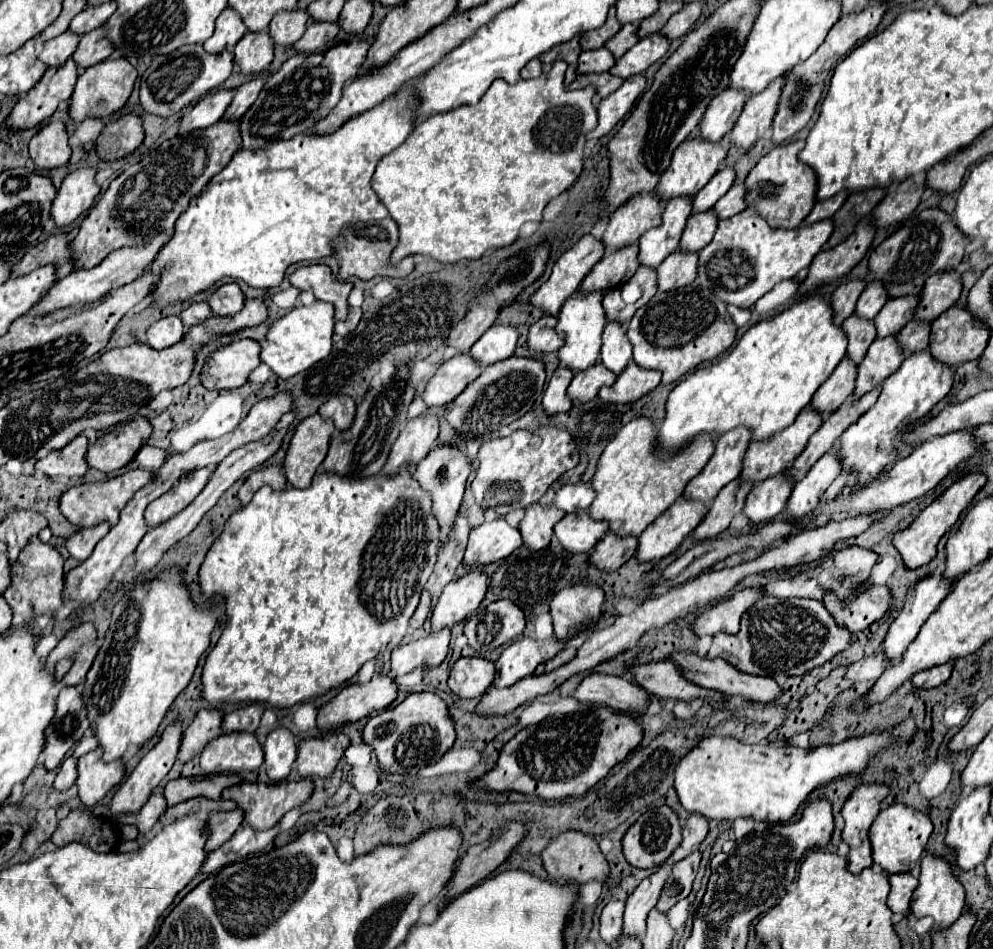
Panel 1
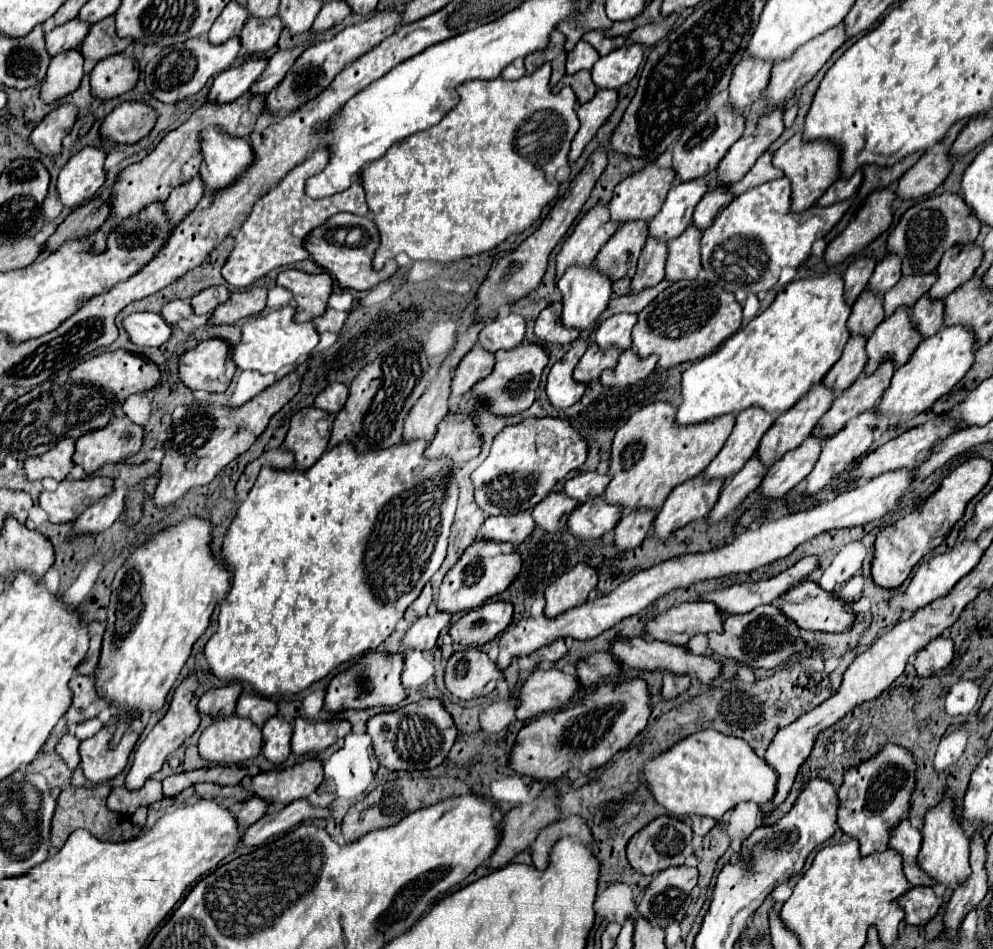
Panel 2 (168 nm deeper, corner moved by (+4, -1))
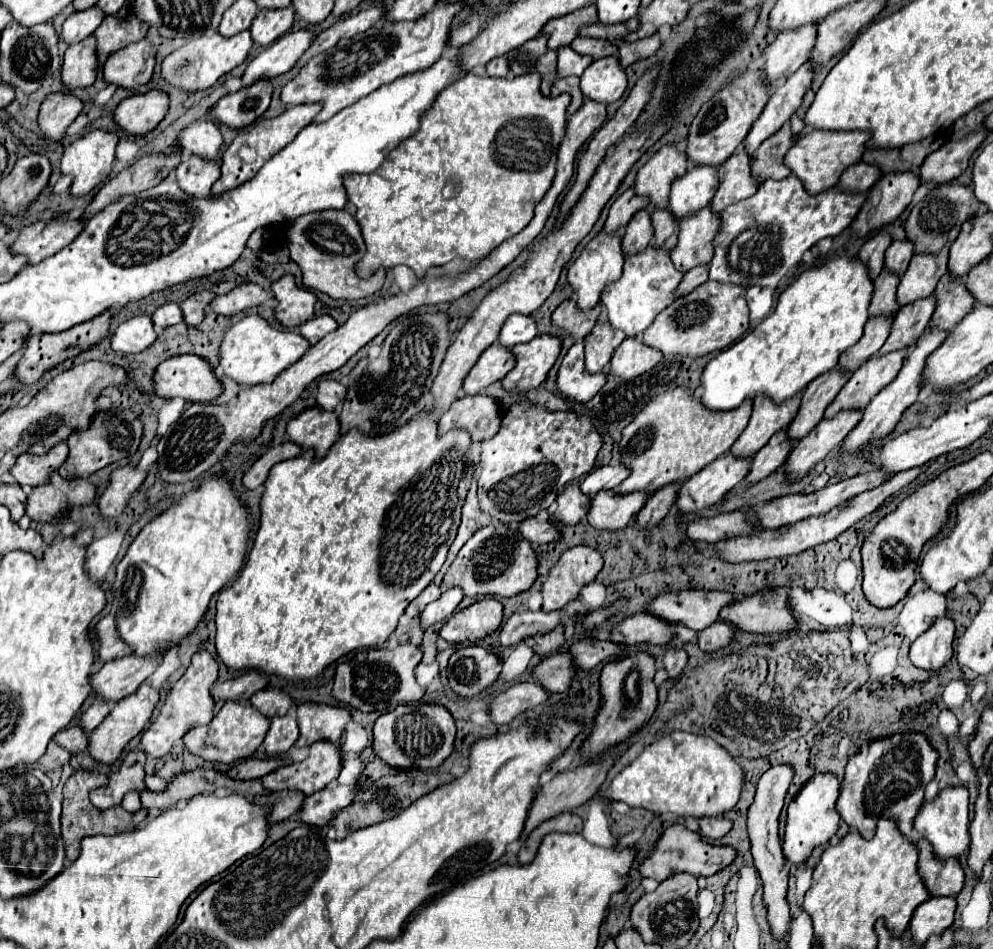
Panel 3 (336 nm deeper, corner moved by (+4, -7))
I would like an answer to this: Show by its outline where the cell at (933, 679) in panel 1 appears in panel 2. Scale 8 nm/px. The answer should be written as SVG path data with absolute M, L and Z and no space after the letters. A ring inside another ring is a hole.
M937 636L923 650L917 652L913 666L915 666L915 670L917 670L917 674L921 678L929 678L935 672L949 666L949 662L953 660L953 652L955 652L953 640Z

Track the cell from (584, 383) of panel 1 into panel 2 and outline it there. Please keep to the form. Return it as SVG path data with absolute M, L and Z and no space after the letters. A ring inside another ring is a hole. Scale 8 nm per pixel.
M591 344L589 350L583 354L583 358L579 360L575 372L573 372L573 378L577 382L591 382L595 378L601 376L601 372L605 368L615 368L617 364L617 358L619 358L619 348L613 346L613 348L601 348L599 344Z

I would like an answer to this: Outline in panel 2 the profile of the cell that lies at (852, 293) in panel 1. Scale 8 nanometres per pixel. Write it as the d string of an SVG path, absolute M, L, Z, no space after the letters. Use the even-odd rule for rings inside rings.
M857 258L855 262L851 262L847 266L845 272L845 300L847 304L853 304L857 300L857 296L865 290L871 274L875 268L875 258Z

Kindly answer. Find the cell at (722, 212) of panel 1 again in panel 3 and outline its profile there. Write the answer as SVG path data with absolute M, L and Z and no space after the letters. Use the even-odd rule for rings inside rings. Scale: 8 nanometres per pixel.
M785 124L779 132L769 136L757 148L757 152L753 156L753 166L751 166L753 178L759 178L759 182L763 182L767 178L773 178L773 180L787 178L791 172L785 168L783 156L793 146L793 142L795 140L793 140L793 134L789 130L789 124Z

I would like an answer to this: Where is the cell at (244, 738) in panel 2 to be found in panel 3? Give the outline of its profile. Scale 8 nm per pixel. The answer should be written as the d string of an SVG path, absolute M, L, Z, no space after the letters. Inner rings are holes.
M225 702L215 718L207 726L199 726L189 730L183 736L187 750L205 762L219 762L219 764L233 764L237 760L249 758L255 750L263 744L265 734L269 730L269 718L257 714L257 710L247 702Z

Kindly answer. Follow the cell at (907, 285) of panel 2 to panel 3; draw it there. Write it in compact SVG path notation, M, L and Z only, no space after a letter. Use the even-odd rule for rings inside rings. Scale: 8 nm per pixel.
M949 248L939 254L915 254L897 288L897 304L905 306L933 294L939 278L947 272Z

